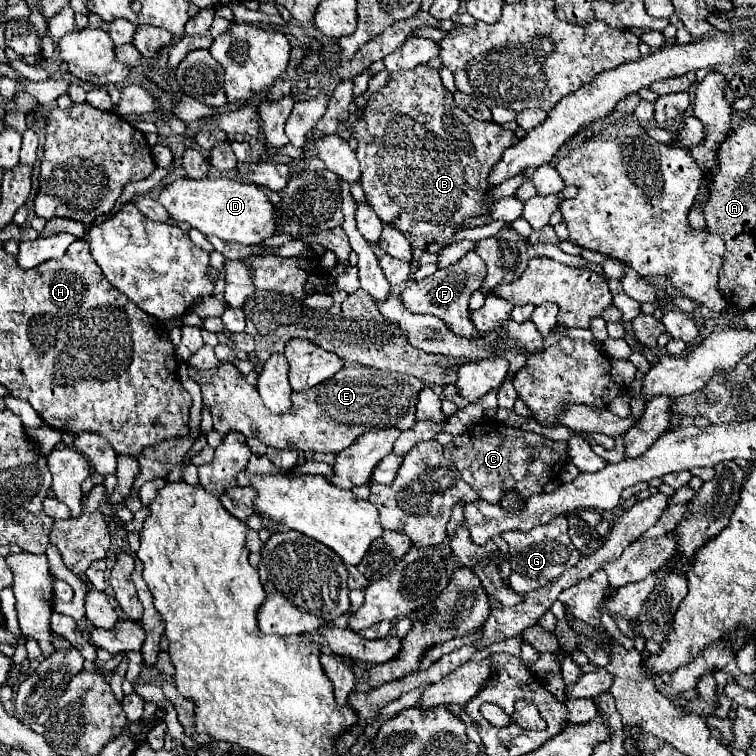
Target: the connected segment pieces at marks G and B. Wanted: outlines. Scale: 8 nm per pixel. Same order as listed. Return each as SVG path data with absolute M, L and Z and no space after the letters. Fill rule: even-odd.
M560 515L553 520L553 524L533 528L531 532L505 532L503 540L511 548L511 576L509 576L509 586L517 594L527 594L531 590L537 590L541 586L547 586L553 582L557 576L561 576L565 570L573 568L581 560L581 552L573 546L569 534L567 534L567 519Z
M419 64L413 70L393 72L389 82L369 98L351 136L359 144L357 160L361 164L361 186L375 214L401 232L425 238L429 244L451 240L467 218L489 214L483 202L489 194L487 176L499 162L503 150L517 140L513 132L503 130L495 122L475 120L457 108L451 92L443 88L439 72L427 64Z

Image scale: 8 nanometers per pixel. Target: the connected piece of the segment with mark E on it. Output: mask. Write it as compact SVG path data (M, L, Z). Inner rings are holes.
M231 362L219 364L211 372L195 372L193 368L189 368L189 374L201 384L203 404L209 406L213 416L213 428L221 436L235 430L243 436L255 436L271 448L291 448L297 452L337 454L349 448L369 430L381 430L391 426L397 430L409 430L415 424L417 396L425 388L419 378L399 372L383 372L367 366L341 368L323 384L303 392L293 392L291 410L279 416L271 414L263 406L257 390L241 378L239 370Z

